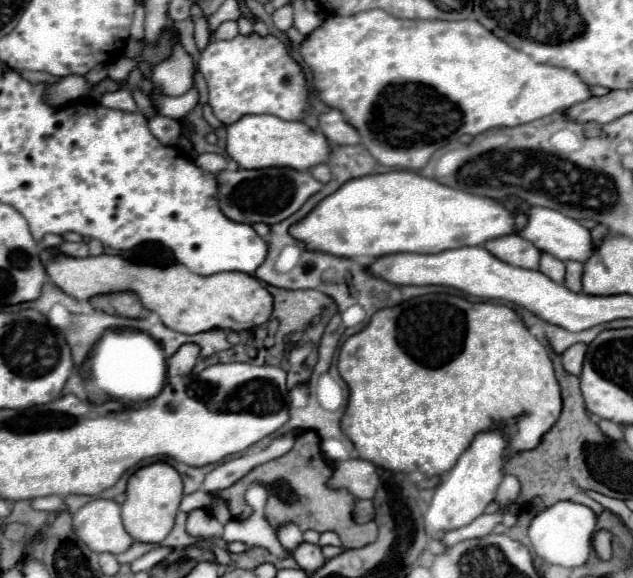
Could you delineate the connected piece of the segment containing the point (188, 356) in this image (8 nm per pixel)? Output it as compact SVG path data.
M192 343L182 345L180 351L168 359L168 375L190 373L198 361L198 353L200 353L200 349L196 349L196 345L192 345Z

